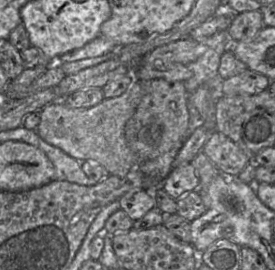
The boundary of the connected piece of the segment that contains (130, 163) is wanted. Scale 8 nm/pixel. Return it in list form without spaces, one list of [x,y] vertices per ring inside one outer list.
[[[134,79],[133,82],[131,83],[131,85],[129,86],[129,88],[127,89],[127,91],[125,93],[123,93],[122,95],[120,95],[118,97],[115,97],[115,98],[108,98],[108,99],[104,98],[103,101],[101,101],[97,105],[95,105],[91,108],[88,108],[88,109],[74,109],[74,108],[71,108],[69,106],[67,106],[63,102],[63,100],[58,100],[58,101],[52,102],[52,103],[46,105],[44,108],[41,109],[41,111],[40,111],[40,122],[39,122],[37,128],[35,129],[35,131],[36,131],[37,135],[41,139],[43,139],[45,142],[47,142],[48,144],[50,144],[54,147],[59,148],[64,153],[71,156],[72,158],[74,158],[74,159],[76,159],[80,162],[88,161],[88,162],[98,163],[98,164],[102,165],[107,170],[109,175],[124,177],[131,169],[138,169],[139,168],[137,166],[137,156],[131,150],[131,148],[129,147],[129,145],[126,141],[126,138],[125,138],[125,125],[126,125],[127,121],[135,113],[135,110],[136,110],[137,106],[139,105],[142,97],[143,97],[142,82],[147,82],[147,81],[140,81],[139,79]]]

